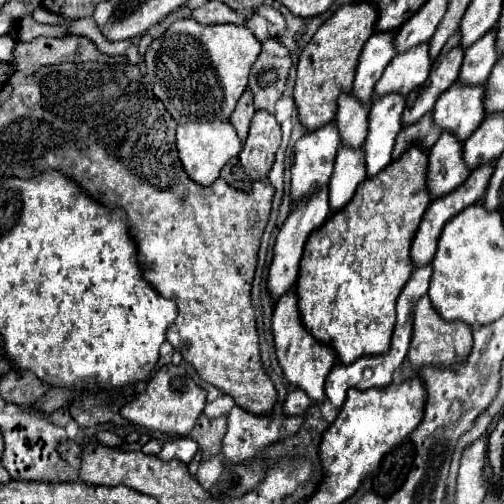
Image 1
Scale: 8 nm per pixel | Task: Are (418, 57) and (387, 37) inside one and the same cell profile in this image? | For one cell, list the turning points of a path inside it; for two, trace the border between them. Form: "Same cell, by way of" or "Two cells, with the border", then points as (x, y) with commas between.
Two cells, with the border (374, 97), (376, 82), (382, 77), (390, 60), (398, 54)

